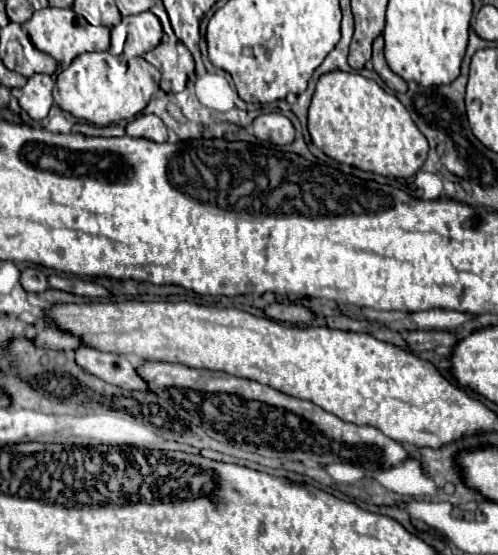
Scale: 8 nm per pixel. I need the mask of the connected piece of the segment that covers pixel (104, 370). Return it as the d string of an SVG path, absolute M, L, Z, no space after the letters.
M81 346L77 350L77 364L81 368L89 370L91 374L103 378L109 384L115 384L115 386L121 386L127 390L151 392L147 382L143 382L143 378L139 378L135 364L131 364L125 356Z

